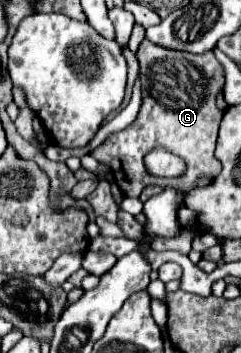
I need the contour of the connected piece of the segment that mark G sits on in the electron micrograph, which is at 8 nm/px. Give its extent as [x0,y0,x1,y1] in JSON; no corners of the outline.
[90,41,224,197]

